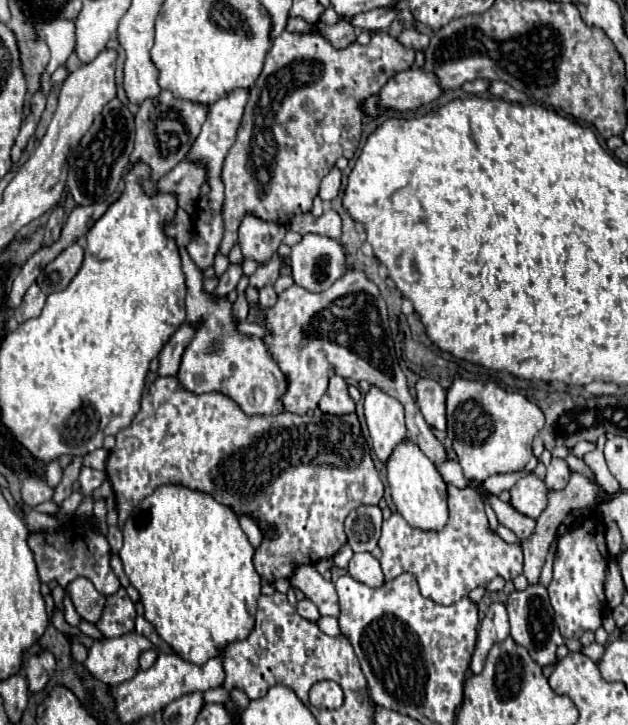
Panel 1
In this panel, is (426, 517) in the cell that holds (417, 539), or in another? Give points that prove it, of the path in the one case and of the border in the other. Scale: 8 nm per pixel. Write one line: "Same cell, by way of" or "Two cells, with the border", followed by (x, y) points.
Two cells, with the border (397, 512), (402, 515), (408, 525), (416, 529), (433, 532), (441, 531), (449, 521), (448, 486)

